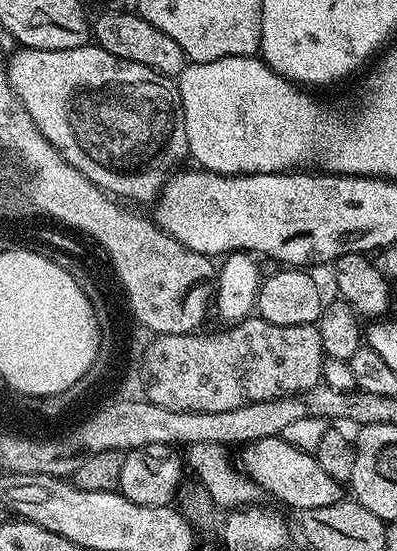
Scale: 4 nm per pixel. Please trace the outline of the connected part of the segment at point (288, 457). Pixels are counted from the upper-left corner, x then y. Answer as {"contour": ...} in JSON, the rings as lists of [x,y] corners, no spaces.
{"contour":[[[282,436],[261,438],[252,444],[242,445],[239,460],[247,479],[259,487],[260,493],[272,496],[294,510],[317,510],[317,506],[333,506],[333,502],[344,499],[344,489],[315,461],[312,453],[289,446]]]}

